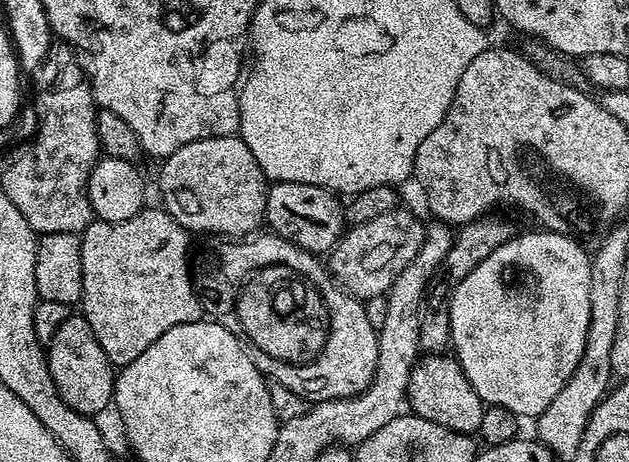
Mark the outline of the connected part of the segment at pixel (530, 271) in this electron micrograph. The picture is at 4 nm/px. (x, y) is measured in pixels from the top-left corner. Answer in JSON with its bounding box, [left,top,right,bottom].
[449,232,591,419]

